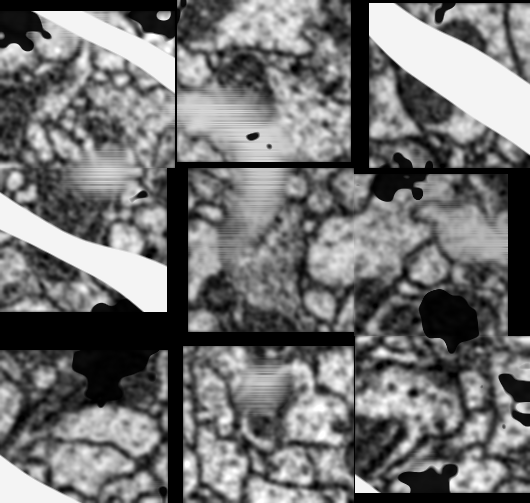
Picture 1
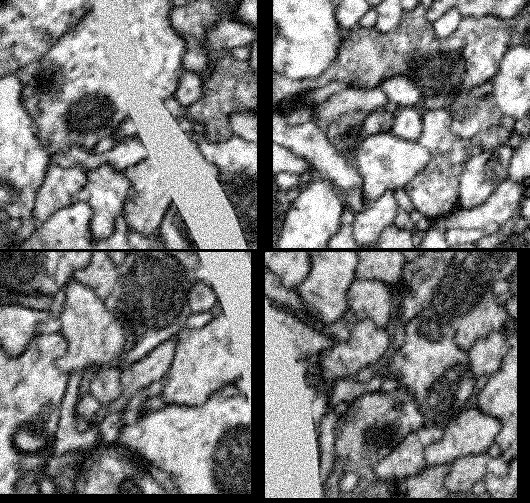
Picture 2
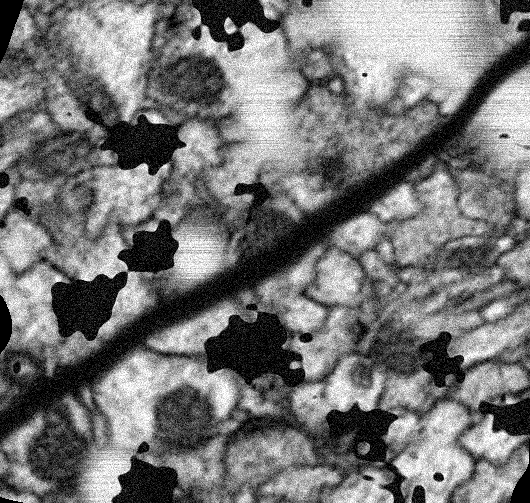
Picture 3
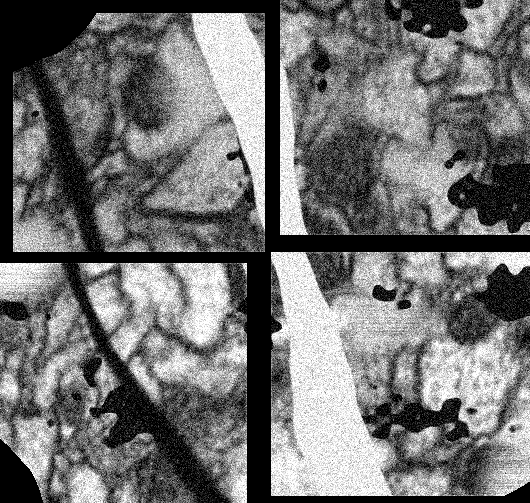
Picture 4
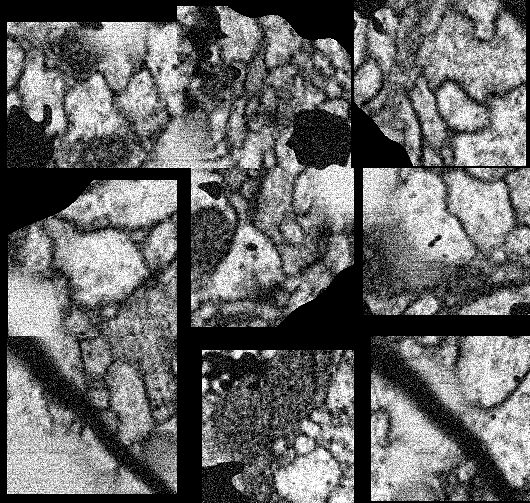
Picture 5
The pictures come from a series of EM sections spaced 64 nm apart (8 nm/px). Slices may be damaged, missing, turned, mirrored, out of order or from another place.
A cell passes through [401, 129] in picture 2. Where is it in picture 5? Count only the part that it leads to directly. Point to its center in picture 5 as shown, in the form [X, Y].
[302, 444]

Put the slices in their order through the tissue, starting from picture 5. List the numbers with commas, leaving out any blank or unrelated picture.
5, 1, 3, 4, 2

